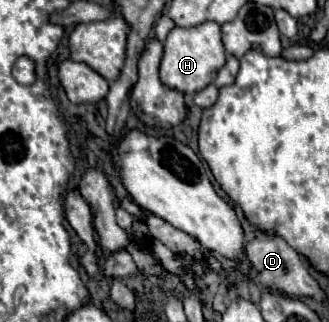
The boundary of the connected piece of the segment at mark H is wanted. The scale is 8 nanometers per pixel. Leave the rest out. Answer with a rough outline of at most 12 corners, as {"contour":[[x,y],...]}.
{"contour":[[218,22],[172,28],[160,80],[196,94],[226,62]]}

